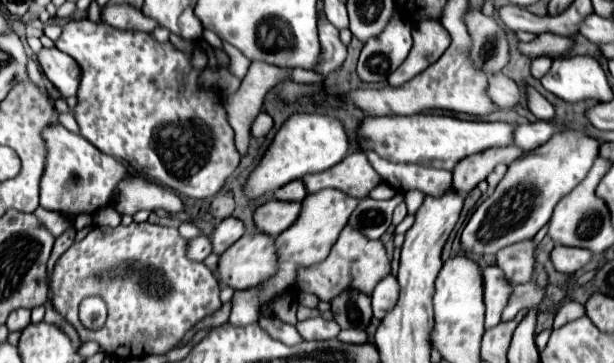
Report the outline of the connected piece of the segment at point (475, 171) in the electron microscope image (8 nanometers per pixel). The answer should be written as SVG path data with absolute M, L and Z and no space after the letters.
M515 145L502 147L502 149L490 149L488 153L480 153L480 155L472 155L470 159L464 159L460 165L456 165L456 169L452 171L454 175L454 183L452 189L456 193L468 195L480 181L484 181L496 165L504 163L510 165L512 161L520 157L523 150Z

